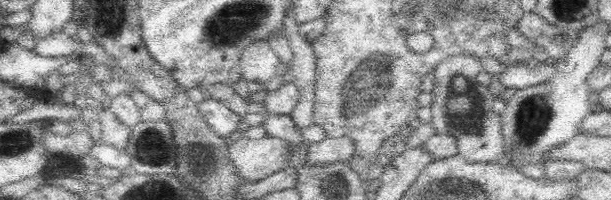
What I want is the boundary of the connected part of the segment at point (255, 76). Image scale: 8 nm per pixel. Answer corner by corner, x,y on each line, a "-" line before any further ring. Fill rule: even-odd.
267,39
251,41
245,49
241,49
238,62
242,77
260,83
262,89
266,89
267,83
278,77
277,65
280,61

